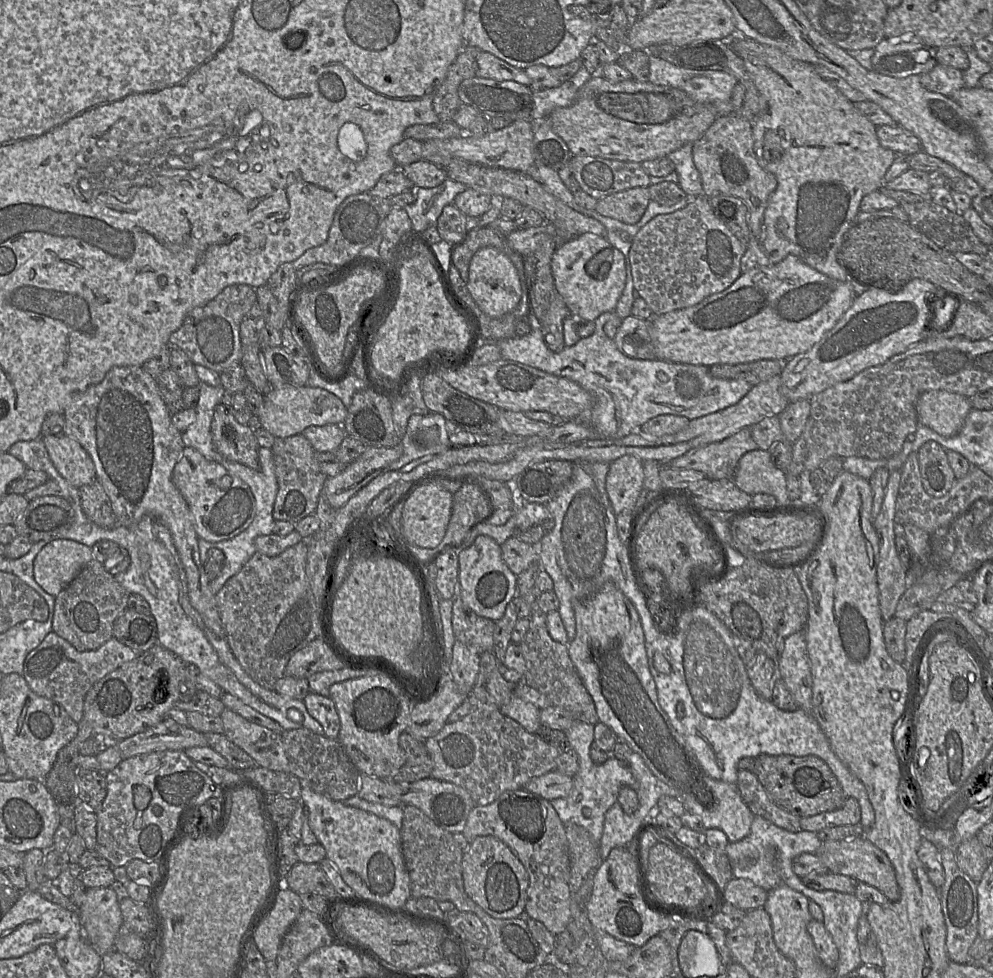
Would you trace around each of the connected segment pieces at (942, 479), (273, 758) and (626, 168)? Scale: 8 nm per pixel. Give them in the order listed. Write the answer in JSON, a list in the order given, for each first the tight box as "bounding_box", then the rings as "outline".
[{"bounding_box":[917,441,956,497],"outline":[[[928,441],[917,451],[921,480],[932,497],[945,496],[956,481],[946,450],[937,442]]]},{"bounding_box":[220,708,289,772],"outline":[[[227,708],[222,711],[220,718],[223,734],[251,756],[259,766],[289,772],[288,759],[279,733],[250,722]]]},{"bounding_box":[571,156,650,200],"outline":[[[572,156],[571,170],[582,191],[596,200],[632,188],[649,187],[650,176],[637,162]]]}]

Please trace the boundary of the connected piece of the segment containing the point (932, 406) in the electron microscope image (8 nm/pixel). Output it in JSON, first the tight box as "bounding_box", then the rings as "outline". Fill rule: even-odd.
{"bounding_box":[916,390,971,437],"outline":[[[946,390],[926,391],[916,403],[919,424],[944,437],[960,432],[971,409],[968,397]]]}

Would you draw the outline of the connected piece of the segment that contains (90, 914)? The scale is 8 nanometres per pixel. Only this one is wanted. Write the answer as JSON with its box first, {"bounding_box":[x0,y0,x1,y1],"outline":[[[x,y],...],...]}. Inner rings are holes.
{"bounding_box":[78,887,123,952],"outline":[[[111,887],[89,888],[84,894],[84,901],[78,908],[84,937],[100,952],[114,951],[115,939],[123,924],[119,900]]]}

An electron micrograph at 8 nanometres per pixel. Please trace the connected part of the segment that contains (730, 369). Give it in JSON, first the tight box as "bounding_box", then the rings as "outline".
{"bounding_box":[709,360,787,386],"outline":[[[759,360],[741,364],[714,364],[709,366],[709,372],[716,378],[741,379],[755,386],[780,375],[787,361]]]}

